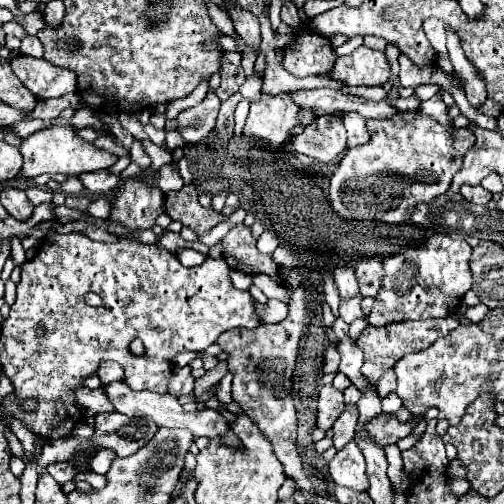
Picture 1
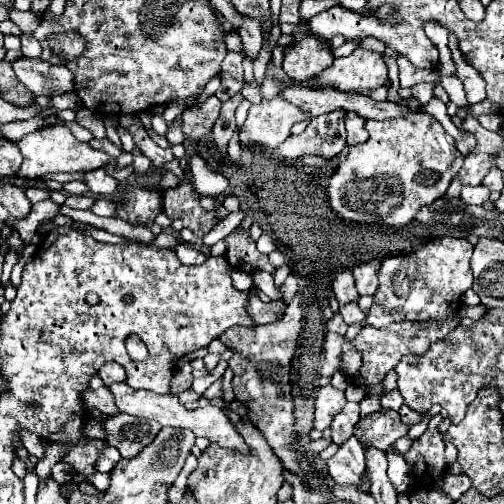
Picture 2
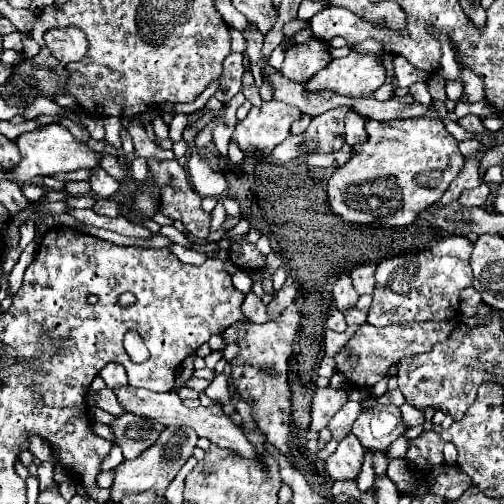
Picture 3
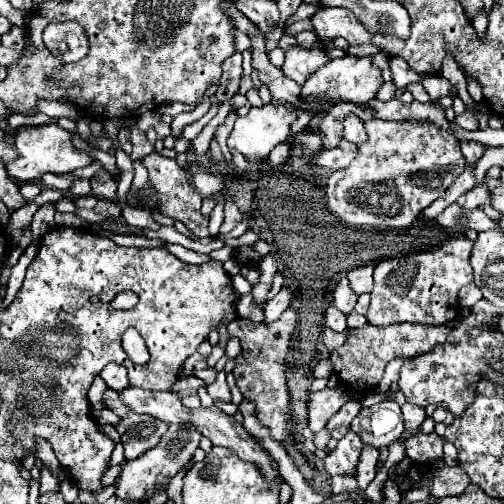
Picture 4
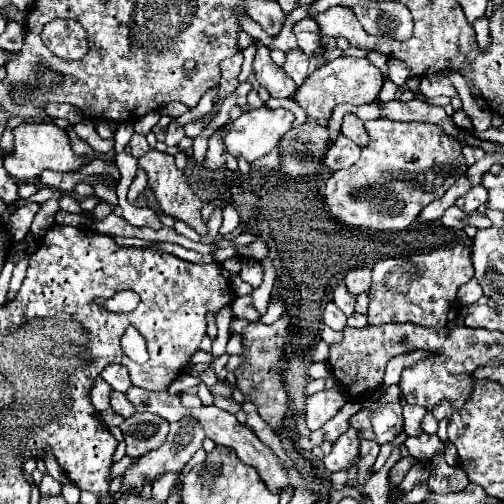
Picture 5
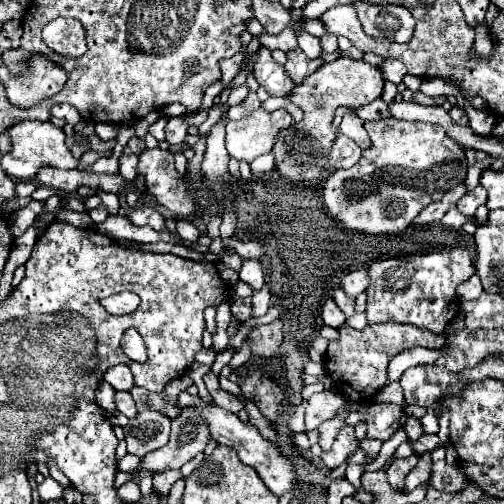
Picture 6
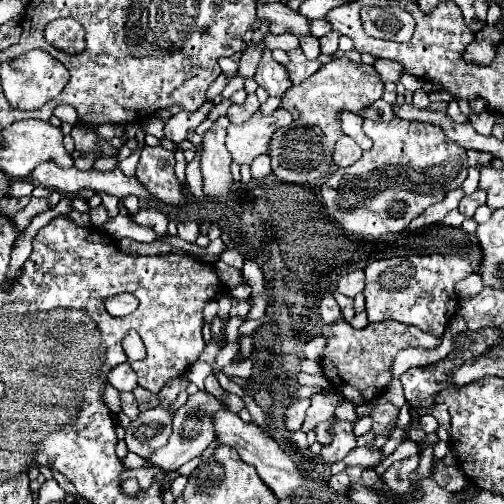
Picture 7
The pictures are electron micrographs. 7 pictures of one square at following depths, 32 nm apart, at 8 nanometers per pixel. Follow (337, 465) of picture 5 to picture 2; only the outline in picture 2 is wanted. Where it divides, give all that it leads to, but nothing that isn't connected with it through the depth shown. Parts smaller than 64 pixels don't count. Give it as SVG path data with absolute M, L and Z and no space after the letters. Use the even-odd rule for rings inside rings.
M352 436L346 444L338 448L338 452L328 460L328 472L336 484L352 484L360 486L366 470L364 450L356 436Z

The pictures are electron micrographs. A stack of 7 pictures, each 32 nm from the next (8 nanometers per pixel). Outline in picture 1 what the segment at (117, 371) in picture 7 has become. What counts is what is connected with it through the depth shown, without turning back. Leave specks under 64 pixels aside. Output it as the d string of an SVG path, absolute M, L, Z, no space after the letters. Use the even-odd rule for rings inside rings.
M102 362L100 368L96 370L96 374L100 376L102 384L110 384L114 380L124 380L124 370L116 362Z

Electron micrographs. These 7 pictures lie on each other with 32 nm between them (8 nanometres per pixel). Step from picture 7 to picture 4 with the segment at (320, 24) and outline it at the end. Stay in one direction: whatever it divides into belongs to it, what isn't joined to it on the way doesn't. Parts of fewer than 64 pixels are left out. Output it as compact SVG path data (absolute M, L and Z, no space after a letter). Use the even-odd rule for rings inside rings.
M307 18L304 20L293 22L289 26L285 27L284 30L287 33L295 36L302 31L307 31L307 30L313 31L314 27L312 26L311 19Z

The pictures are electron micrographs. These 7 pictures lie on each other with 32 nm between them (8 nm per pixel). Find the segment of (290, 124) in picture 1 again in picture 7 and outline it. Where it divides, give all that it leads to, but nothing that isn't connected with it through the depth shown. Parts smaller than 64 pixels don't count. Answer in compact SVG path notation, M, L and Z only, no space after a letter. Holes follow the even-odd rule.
M280 108L270 116L262 114L260 110L250 116L244 124L230 124L227 127L226 146L232 158L238 164L252 164L252 160L260 154L268 152L272 134L280 126L288 126L292 116Z

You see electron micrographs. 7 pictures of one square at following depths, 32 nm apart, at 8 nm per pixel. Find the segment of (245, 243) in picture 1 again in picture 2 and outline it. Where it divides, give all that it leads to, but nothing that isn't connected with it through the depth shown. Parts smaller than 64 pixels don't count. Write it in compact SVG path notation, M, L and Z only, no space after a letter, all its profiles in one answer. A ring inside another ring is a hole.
M236 228L234 232L230 232L226 238L226 254L224 258L228 260L228 264L236 270L242 270L242 272L258 272L258 270L264 270L264 272L274 272L274 266L270 264L268 256L266 254L260 254L258 248L256 248L256 242L250 238L250 232L248 230L240 230Z

